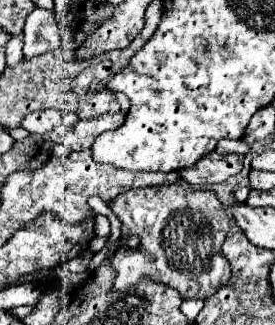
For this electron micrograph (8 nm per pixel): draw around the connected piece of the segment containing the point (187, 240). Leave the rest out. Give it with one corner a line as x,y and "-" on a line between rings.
188,185
130,189
114,197
110,207
122,223
122,237
132,237
132,235
140,237
140,249
130,251
126,247
120,247
120,251
112,259
118,273
114,281
116,291
126,291
128,287
136,285
140,277
150,277
162,281
164,285
176,287
184,299
206,299
230,279
230,265
222,255
222,243
228,233
228,217
212,191
202,193
200,189
196,189
196,193
190,195

